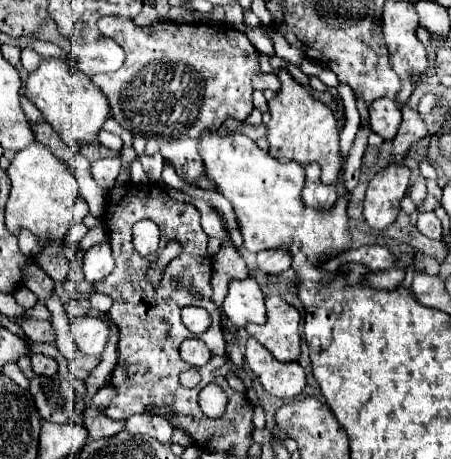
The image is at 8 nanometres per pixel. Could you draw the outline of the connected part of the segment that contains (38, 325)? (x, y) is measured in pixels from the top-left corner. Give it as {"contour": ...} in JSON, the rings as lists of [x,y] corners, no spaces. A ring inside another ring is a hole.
{"contour":[[[23,318],[19,326],[25,332],[25,336],[29,336],[33,342],[55,342],[55,330],[49,320]]]}

